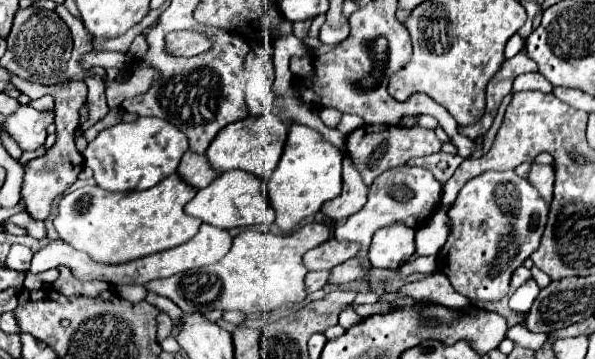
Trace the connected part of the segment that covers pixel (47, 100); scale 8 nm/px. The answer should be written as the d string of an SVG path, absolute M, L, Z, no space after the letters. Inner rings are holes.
M44 95L39 99L31 100L30 106L39 110L39 111L54 111L55 110L55 101L51 95Z

